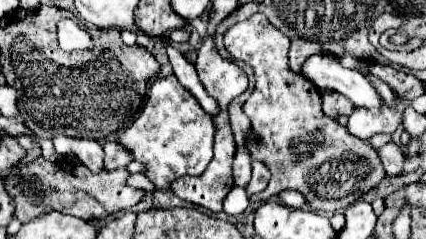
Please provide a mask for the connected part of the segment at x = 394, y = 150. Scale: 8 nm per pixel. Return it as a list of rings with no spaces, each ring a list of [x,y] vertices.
[[[386,143],[384,147],[378,149],[380,159],[384,163],[384,169],[390,177],[398,177],[404,173],[404,151],[396,143]]]

